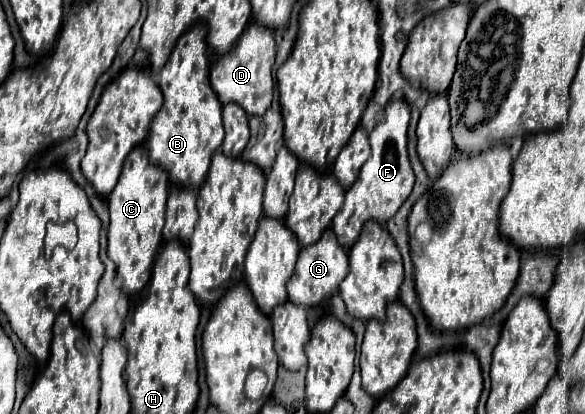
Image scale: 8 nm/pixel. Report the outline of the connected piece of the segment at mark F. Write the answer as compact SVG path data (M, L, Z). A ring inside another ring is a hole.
M394 97L384 109L384 121L378 123L378 127L374 127L374 131L370 133L372 155L362 167L358 181L346 191L344 207L332 221L332 231L338 235L338 239L342 239L342 243L346 243L346 249L350 249L350 245L358 241L368 221L376 223L388 221L390 217L396 215L396 211L412 193L414 171L410 167L408 147L406 147L408 121L410 121L410 111L406 107L406 101L402 97Z

